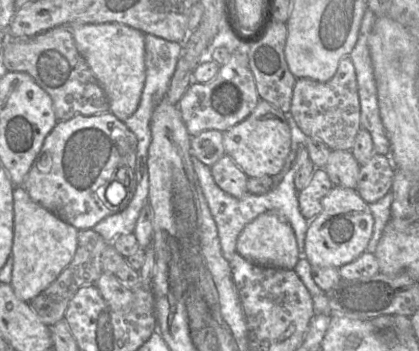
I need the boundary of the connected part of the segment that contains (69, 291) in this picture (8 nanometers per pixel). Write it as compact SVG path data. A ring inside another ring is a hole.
M93 229L78 230L78 245L72 261L44 291L29 301L30 306L46 325L51 326L64 319L69 302L80 287L95 285L104 272L101 255L108 244Z

